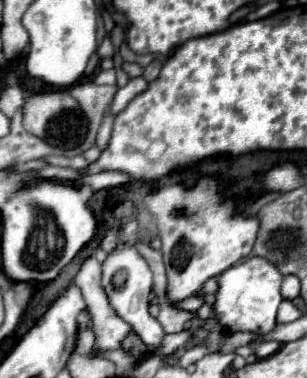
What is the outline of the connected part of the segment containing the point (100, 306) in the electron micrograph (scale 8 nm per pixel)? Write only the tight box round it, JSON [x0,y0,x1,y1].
[74,258,134,356]

